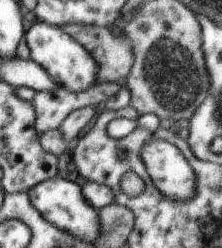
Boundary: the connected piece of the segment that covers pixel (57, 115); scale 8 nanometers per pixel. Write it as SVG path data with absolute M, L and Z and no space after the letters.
M100 81L81 93L71 93L62 87L37 91L31 101L36 111L35 127L38 134L58 129L72 111L108 100L119 89L119 83Z

